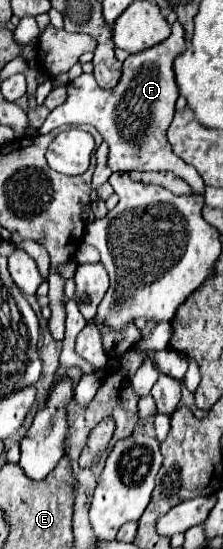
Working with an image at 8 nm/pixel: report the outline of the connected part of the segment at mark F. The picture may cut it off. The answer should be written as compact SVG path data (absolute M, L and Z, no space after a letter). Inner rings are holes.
M181 22L173 24L173 32L161 44L147 48L143 52L131 54L123 62L123 76L115 88L99 88L92 73L82 73L69 82L69 96L65 104L55 108L43 126L41 134L49 134L59 126L81 126L91 124L109 144L109 168L113 172L163 172L169 170L183 178L193 194L203 194L205 184L199 172L185 164L177 154L173 154L167 140L167 128L175 114L175 102L179 98L177 84L173 80L173 60L185 50L185 28ZM77 82L77 86L75 86Z

